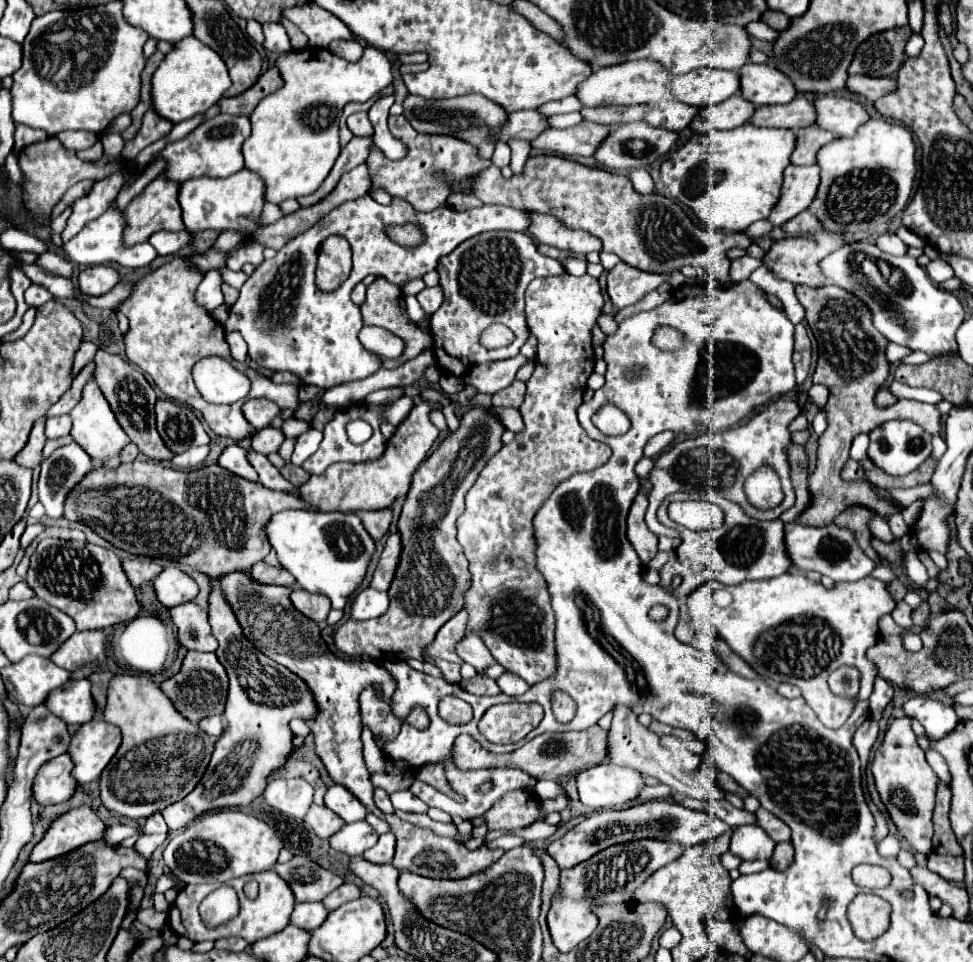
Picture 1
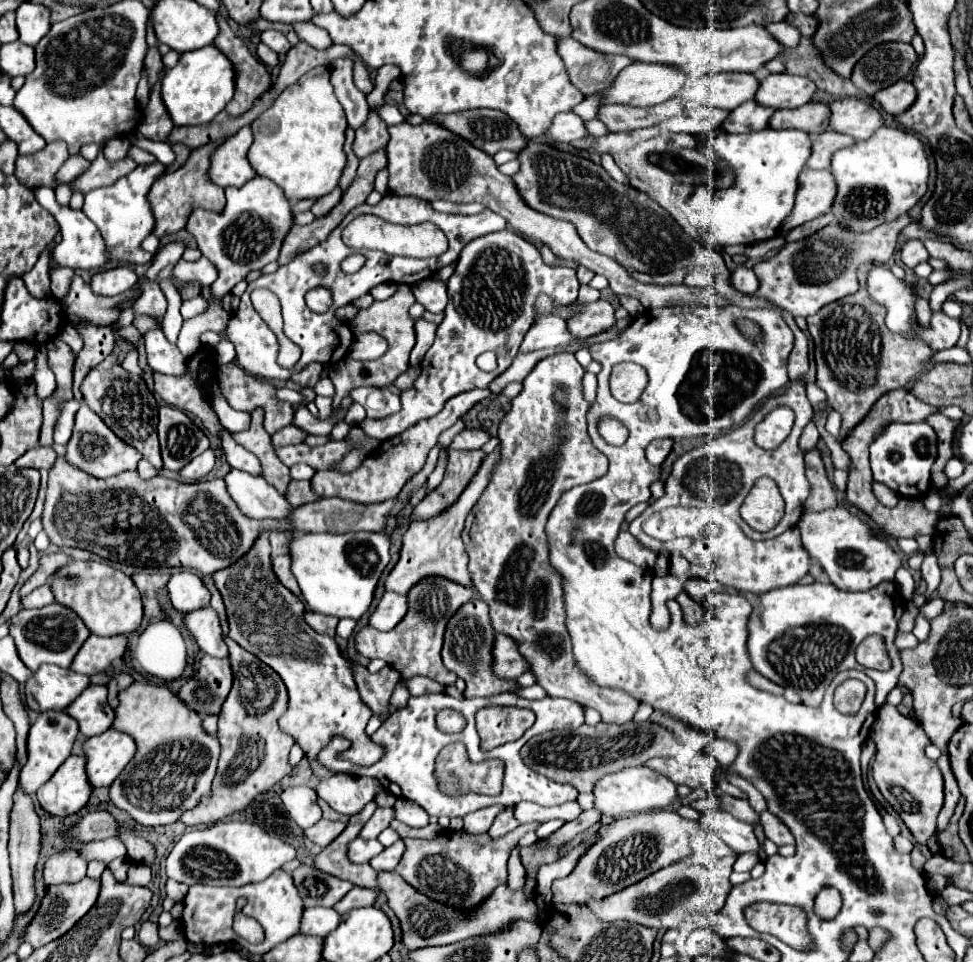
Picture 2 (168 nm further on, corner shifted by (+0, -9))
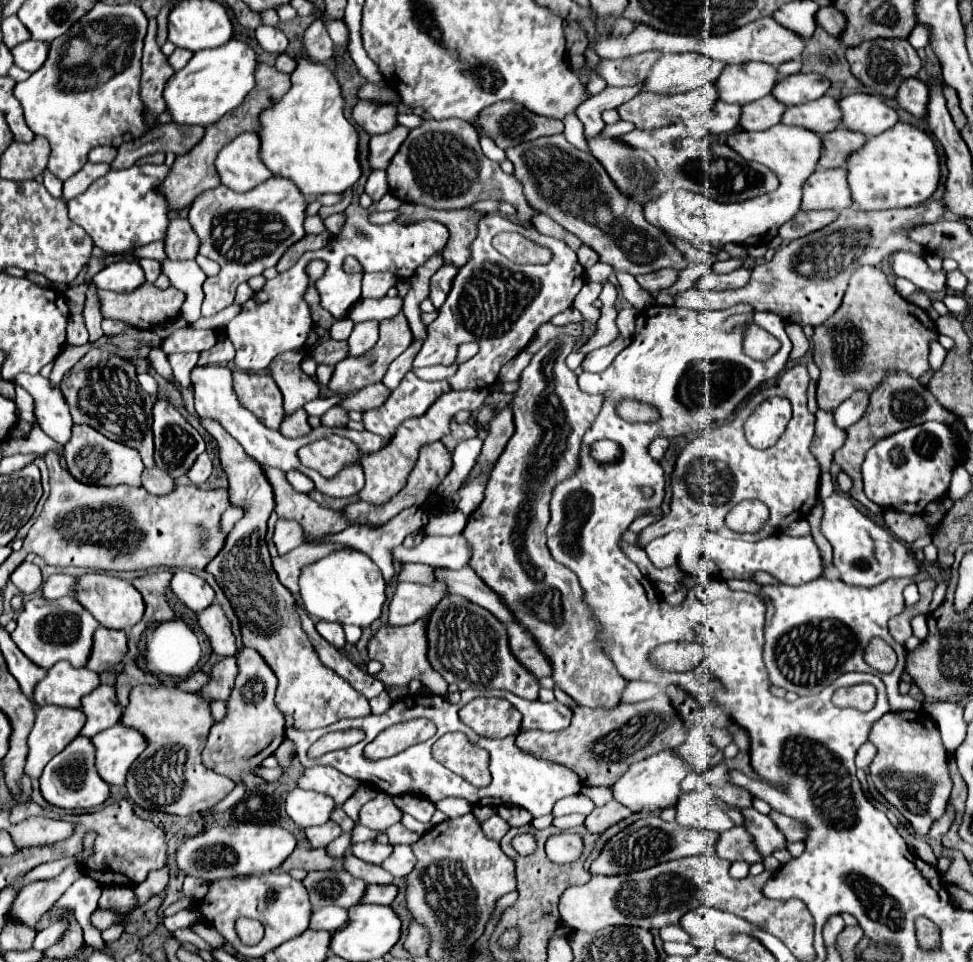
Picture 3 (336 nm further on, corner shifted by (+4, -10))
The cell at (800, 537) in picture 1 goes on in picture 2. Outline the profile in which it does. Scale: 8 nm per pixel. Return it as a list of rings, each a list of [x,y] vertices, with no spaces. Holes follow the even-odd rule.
[[[833,507],[821,513],[803,515],[797,523],[801,531],[803,549],[811,559],[819,561],[829,581],[843,591],[869,591],[871,587],[893,581],[895,571],[903,565],[903,557],[899,557],[883,539],[873,537],[869,527],[855,515],[851,515],[845,507]]]

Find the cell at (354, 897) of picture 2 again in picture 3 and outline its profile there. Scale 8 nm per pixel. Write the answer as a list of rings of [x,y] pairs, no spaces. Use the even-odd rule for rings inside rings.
[[[383,884],[383,886],[369,886],[367,892],[365,892],[365,900],[363,902],[369,902],[369,904],[391,904],[397,896],[397,884]]]

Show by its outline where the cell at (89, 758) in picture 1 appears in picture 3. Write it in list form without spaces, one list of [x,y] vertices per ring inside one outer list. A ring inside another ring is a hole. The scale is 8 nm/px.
[[[115,724],[93,736],[93,744],[97,748],[97,770],[103,780],[111,786],[123,786],[127,782],[129,768],[147,748],[147,738],[135,728]]]

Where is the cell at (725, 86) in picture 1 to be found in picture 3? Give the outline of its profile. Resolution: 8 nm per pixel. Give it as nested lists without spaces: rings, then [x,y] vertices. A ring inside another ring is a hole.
[[[745,62],[737,66],[725,66],[717,80],[719,98],[733,100],[729,104],[749,104],[759,100],[775,88],[779,72],[775,66],[765,62]]]

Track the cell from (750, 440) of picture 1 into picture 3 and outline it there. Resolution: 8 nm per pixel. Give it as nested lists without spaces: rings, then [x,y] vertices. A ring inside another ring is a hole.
[[[797,362],[791,368],[783,370],[773,386],[753,394],[731,422],[699,432],[698,436],[683,448],[683,452],[675,462],[675,470],[671,474],[673,498],[671,498],[669,516],[645,528],[639,534],[639,546],[645,548],[647,542],[651,542],[653,538],[663,536],[671,530],[685,530],[687,526],[693,526],[693,524],[707,526],[715,532],[721,532],[727,538],[757,542],[789,526],[795,514],[799,512],[801,512],[801,520],[807,518],[817,500],[819,474],[821,474],[819,462],[811,454],[815,416],[807,410],[805,392],[807,392],[809,380],[811,378],[809,378],[807,366]],[[769,396],[789,398],[793,406],[793,418],[787,424],[787,432],[783,432],[783,436],[773,448],[757,450],[747,442],[743,434],[743,420],[749,416],[749,404],[755,404],[755,400],[769,398]],[[751,498],[761,500],[769,508],[769,520],[763,524],[763,528],[757,534],[735,534],[733,530],[725,528],[725,522],[723,522],[725,514],[735,504]]]

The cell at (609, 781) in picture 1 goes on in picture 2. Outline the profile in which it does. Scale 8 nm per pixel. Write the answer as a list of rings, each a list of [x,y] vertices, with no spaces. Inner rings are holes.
[[[629,767],[619,773],[611,773],[601,777],[595,783],[593,789],[595,795],[595,809],[603,817],[621,817],[623,813],[641,813],[641,811],[651,811],[651,809],[661,809],[667,807],[675,801],[677,797],[677,787],[663,775],[647,769],[647,767]]]

